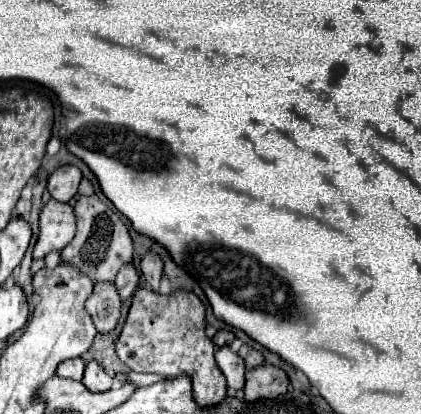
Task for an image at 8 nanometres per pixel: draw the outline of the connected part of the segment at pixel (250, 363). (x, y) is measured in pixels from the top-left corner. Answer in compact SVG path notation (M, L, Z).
M243 344L243 346L241 346L241 350L239 350L239 356L245 360L245 366L247 366L247 370L251 370L251 368L257 368L257 366L261 366L261 364L263 364L263 356L261 356L261 352L253 350L253 348L251 348L251 346L247 346L247 344Z

